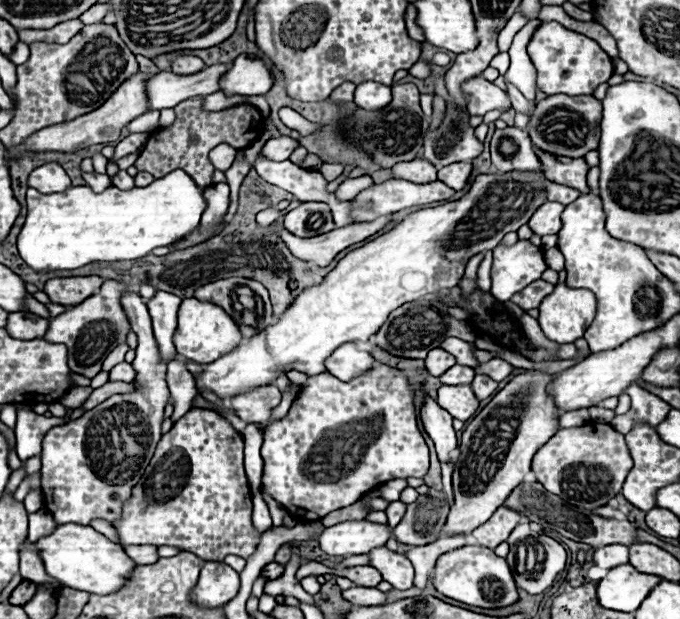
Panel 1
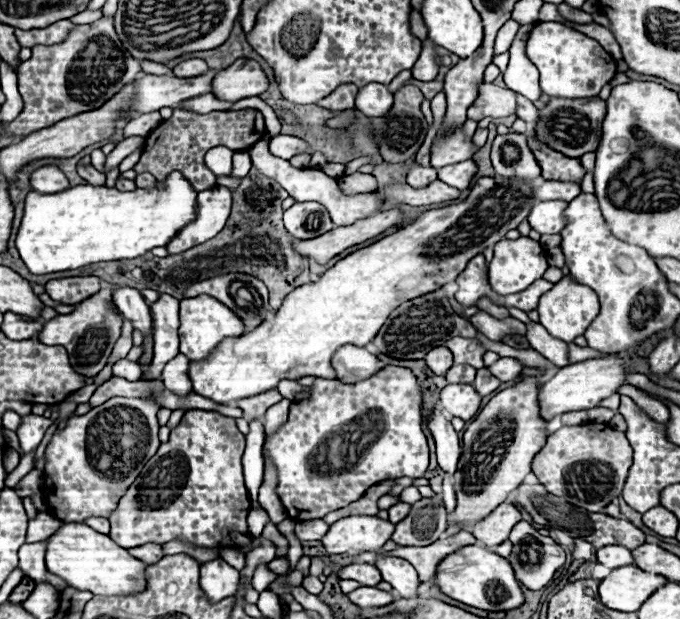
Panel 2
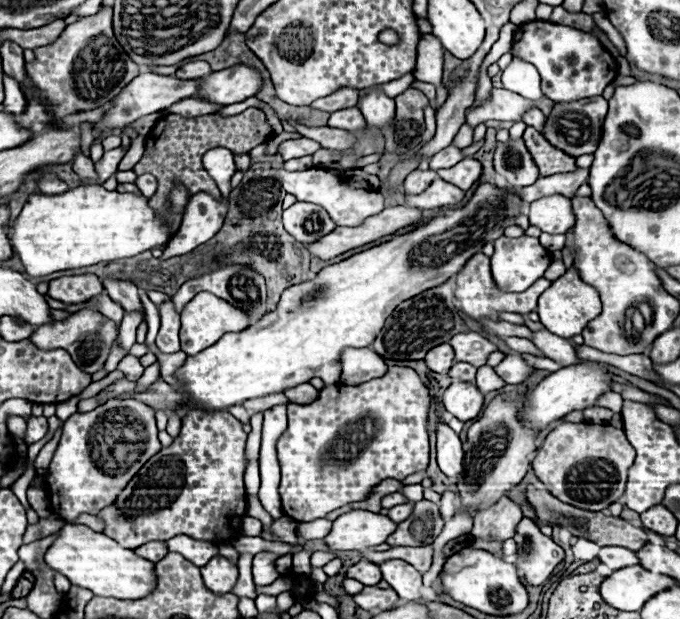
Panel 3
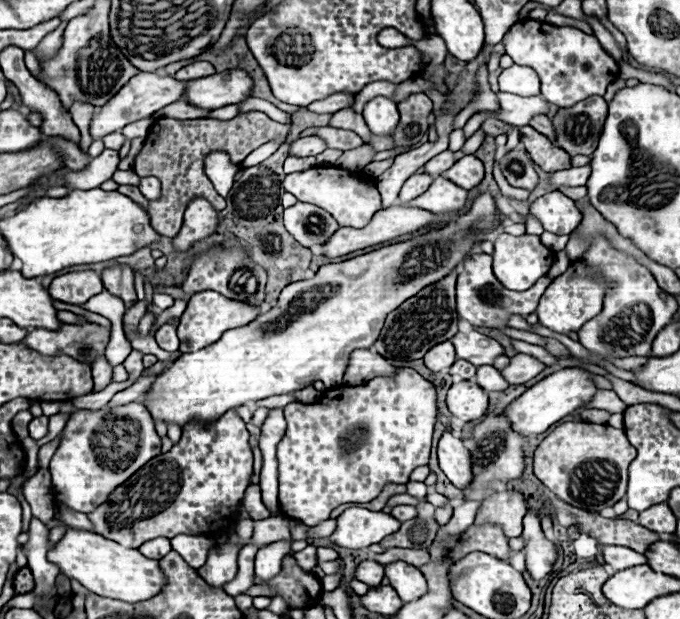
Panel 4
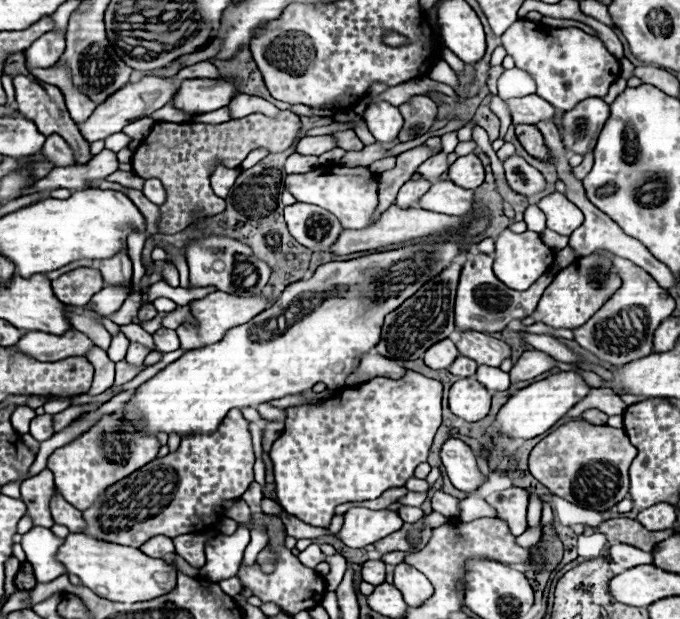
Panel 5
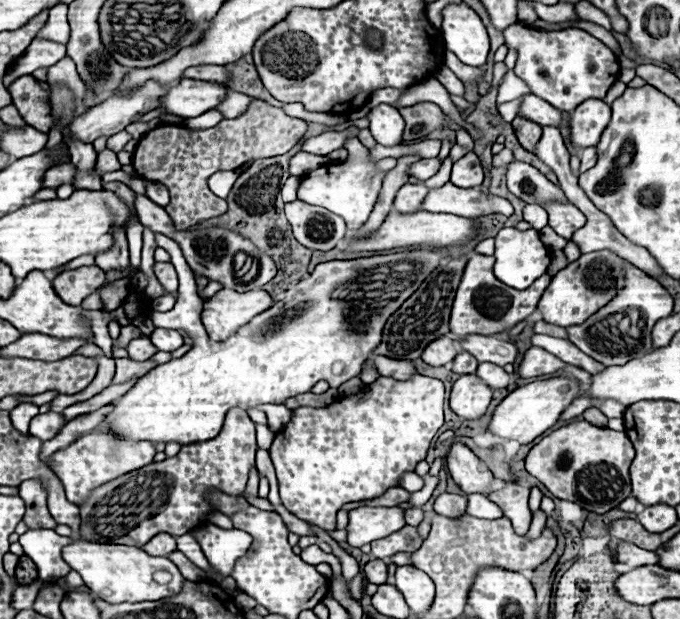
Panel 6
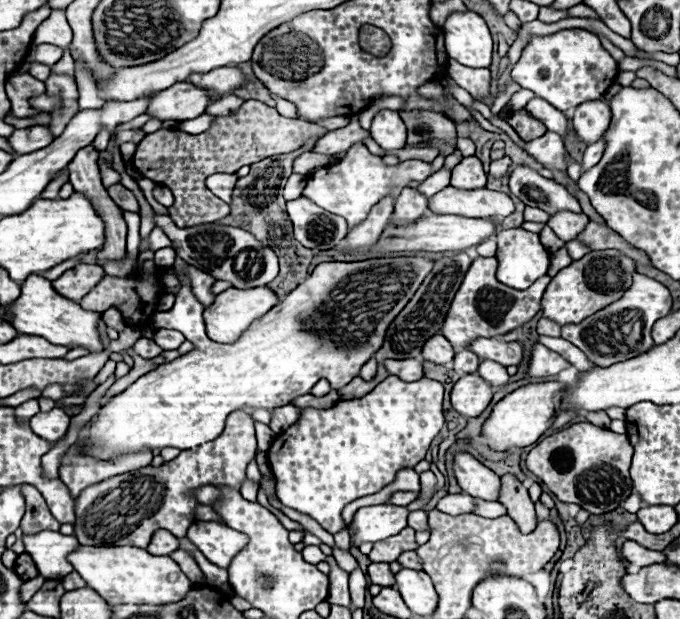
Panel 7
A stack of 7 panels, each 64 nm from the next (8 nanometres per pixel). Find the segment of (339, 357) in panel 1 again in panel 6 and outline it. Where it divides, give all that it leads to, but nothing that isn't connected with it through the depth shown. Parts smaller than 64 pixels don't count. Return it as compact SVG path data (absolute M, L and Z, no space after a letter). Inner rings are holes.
M370 356L364 366L372 364L380 376L390 376L396 380L408 380L412 374L416 374L412 362L400 362L400 360L392 360L392 358L384 358L384 356Z

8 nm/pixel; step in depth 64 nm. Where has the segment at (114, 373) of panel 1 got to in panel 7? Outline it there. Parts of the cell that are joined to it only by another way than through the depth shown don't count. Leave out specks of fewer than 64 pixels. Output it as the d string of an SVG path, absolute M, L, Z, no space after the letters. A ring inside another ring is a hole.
M140 338L140 340L136 340L134 346L132 346L132 350L134 350L138 356L142 356L142 358L156 358L158 354L162 354L162 350L160 350L150 338Z

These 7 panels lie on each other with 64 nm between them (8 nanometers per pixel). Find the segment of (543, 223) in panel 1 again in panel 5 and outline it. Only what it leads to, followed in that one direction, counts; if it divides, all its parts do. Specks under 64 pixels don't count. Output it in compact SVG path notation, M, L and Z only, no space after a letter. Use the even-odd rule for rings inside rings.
M560 192L544 196L536 206L546 214L546 228L562 236L570 236L584 220L584 214Z

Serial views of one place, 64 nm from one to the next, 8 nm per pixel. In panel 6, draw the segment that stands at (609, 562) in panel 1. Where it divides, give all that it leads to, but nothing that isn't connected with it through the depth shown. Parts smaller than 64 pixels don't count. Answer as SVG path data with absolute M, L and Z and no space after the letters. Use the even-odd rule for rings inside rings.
M618 542L616 562L620 562L626 568L638 568L638 566L646 566L646 564L656 564L658 556L656 556L656 552L642 550L630 542Z

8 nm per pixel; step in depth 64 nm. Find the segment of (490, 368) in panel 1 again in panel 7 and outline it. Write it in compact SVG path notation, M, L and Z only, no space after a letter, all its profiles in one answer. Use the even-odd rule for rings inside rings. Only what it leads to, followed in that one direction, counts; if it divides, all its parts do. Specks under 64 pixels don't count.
M534 344L530 352L530 364L528 364L528 376L552 376L558 374L564 368L570 368L572 364L566 362L560 354L548 350L542 344Z

